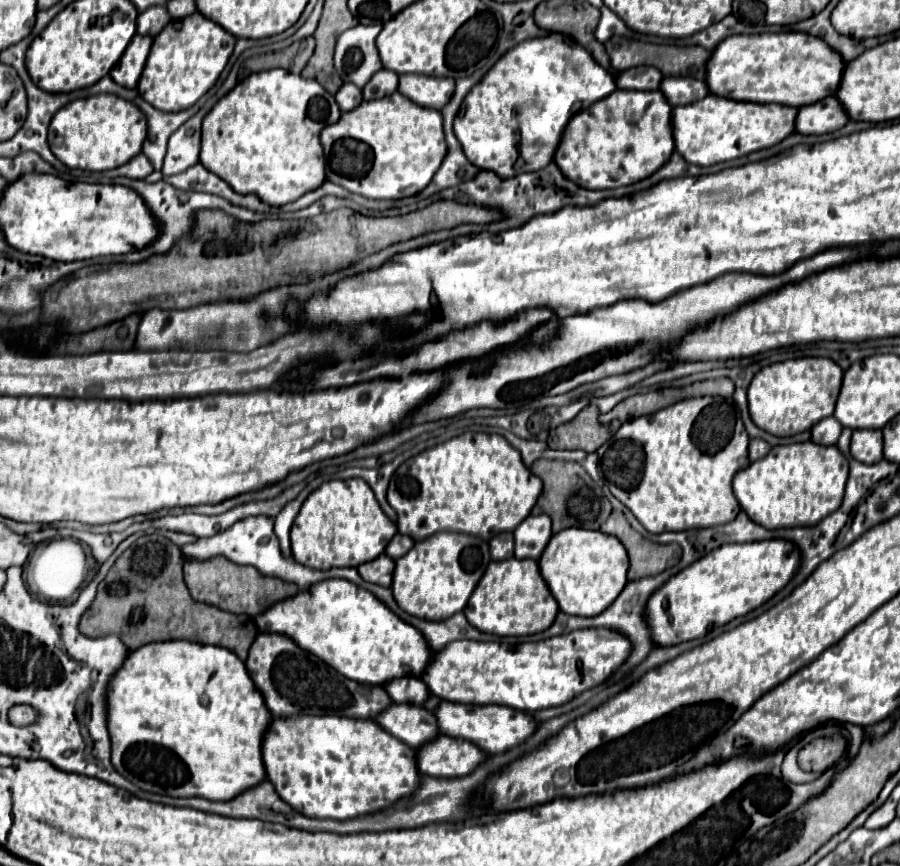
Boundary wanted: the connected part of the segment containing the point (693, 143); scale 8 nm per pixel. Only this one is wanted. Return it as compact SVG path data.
M708 94L696 104L672 108L672 138L676 152L690 164L712 166L770 148L794 132L798 110L782 104L736 102Z

